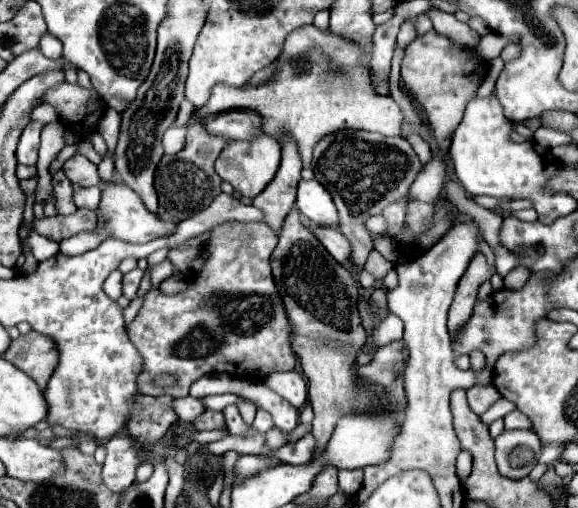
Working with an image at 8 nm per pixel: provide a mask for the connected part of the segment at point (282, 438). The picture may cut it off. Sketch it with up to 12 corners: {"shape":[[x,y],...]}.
{"shape":[[269,430],[265,434],[269,448],[281,448],[289,442],[281,430]]}

